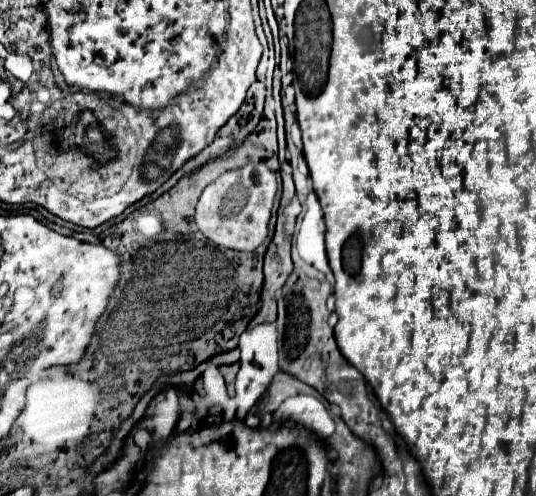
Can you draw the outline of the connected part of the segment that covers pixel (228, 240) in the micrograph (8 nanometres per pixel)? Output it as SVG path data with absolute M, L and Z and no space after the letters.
M249 162L239 170L221 174L203 190L195 210L195 224L199 232L217 246L253 252L267 238L275 192L275 174L263 162Z

